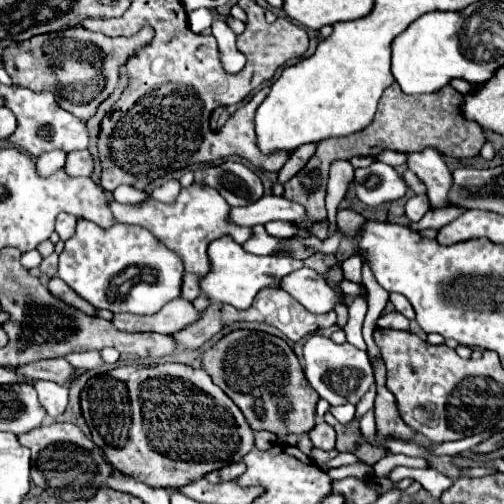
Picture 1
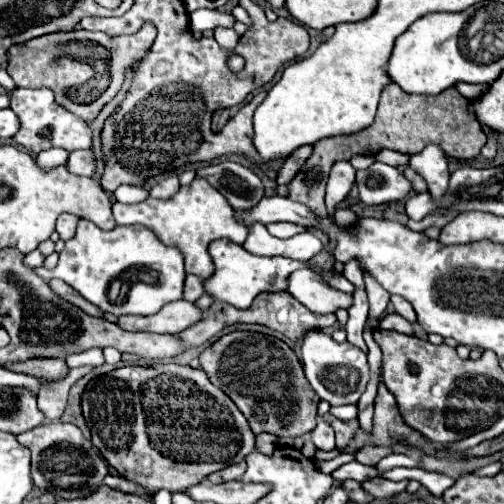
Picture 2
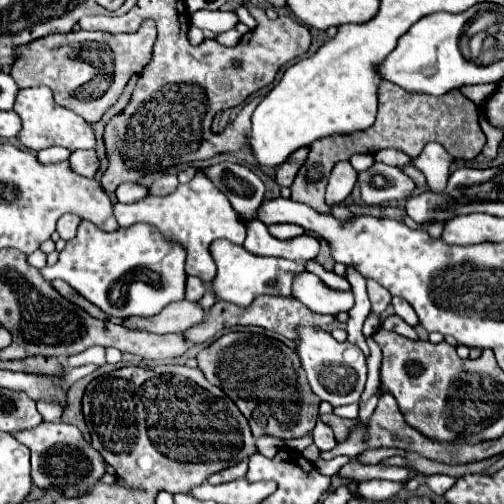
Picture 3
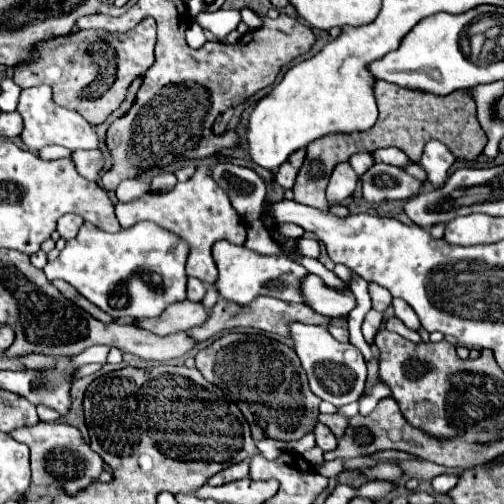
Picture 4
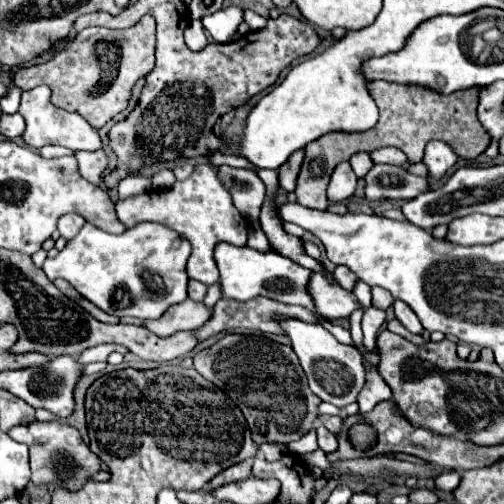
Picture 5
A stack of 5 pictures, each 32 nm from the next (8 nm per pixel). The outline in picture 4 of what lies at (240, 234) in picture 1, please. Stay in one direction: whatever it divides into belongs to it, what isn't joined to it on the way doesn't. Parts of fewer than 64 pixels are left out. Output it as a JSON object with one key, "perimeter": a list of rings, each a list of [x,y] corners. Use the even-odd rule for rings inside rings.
{"perimeter":[[[200,166],[196,168],[196,174],[188,182],[178,182],[174,190],[168,194],[144,194],[138,200],[132,202],[118,202],[116,204],[116,218],[122,228],[130,228],[136,222],[154,222],[160,228],[176,234],[190,246],[188,254],[188,264],[186,264],[186,274],[202,280],[204,284],[210,284],[210,280],[216,280],[218,270],[212,260],[212,244],[216,240],[228,240],[232,244],[244,244],[246,240],[246,224],[238,216],[238,212],[232,208],[226,192],[216,186],[216,182],[210,176],[210,170]]]}

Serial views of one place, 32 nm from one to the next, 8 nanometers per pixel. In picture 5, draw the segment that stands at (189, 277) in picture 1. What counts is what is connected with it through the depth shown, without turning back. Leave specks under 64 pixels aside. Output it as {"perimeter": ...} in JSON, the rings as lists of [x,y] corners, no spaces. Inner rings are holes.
{"perimeter":[[[190,280],[188,282],[188,298],[190,300],[196,300],[196,302],[202,302],[204,296],[206,296],[206,284],[198,282],[198,280]]]}

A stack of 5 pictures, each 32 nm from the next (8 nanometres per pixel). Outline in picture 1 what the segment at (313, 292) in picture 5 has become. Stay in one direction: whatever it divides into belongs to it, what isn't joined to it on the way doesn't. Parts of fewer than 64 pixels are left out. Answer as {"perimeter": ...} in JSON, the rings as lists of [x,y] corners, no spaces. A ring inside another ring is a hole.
{"perimeter":[[[300,268],[284,276],[280,280],[280,288],[314,314],[324,314],[332,310],[336,302],[342,302],[340,296],[328,286],[324,276],[316,274],[310,268]]]}

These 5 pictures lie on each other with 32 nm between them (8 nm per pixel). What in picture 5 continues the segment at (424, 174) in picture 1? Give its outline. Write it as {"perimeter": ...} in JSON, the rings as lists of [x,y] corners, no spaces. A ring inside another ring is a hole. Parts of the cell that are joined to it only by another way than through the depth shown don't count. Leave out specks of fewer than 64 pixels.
{"perimeter":[[[432,140],[426,144],[426,152],[422,162],[428,168],[428,178],[432,182],[438,182],[444,178],[444,174],[448,172],[448,168],[452,168],[456,164],[456,154],[452,152],[452,148],[440,140]]]}

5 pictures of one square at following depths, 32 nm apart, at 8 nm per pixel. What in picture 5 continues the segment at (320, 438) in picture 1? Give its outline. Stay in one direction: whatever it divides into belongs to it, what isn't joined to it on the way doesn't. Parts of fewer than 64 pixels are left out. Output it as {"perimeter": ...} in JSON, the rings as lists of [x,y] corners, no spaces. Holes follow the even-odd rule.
{"perimeter":[[[318,426],[316,428],[316,434],[318,434],[318,446],[324,450],[324,452],[334,452],[338,442],[336,442],[336,436],[326,428],[326,426]]]}

